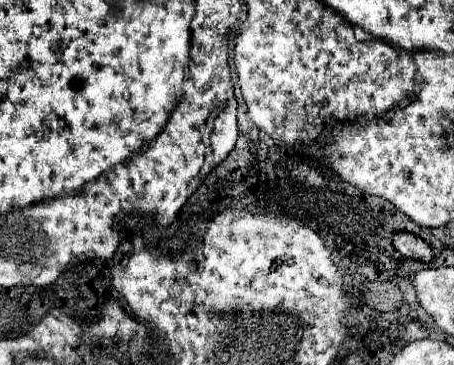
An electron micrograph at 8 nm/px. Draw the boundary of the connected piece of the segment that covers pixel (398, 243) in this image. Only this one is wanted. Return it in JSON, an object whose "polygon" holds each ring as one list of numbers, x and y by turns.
{"polygon":[[397,232,393,236,393,246,399,254,413,258,413,260,421,260,421,262,431,262,433,260,433,252,429,248,429,244,425,240,421,240,415,234,409,232]]}

